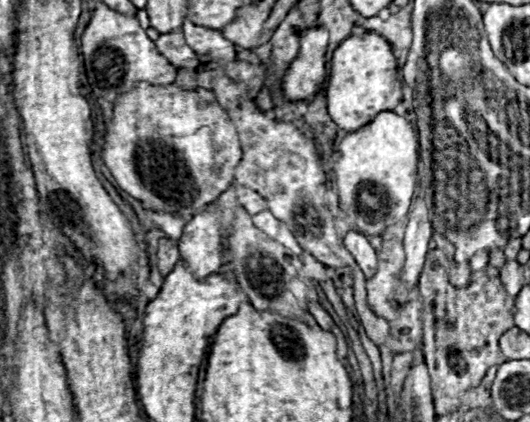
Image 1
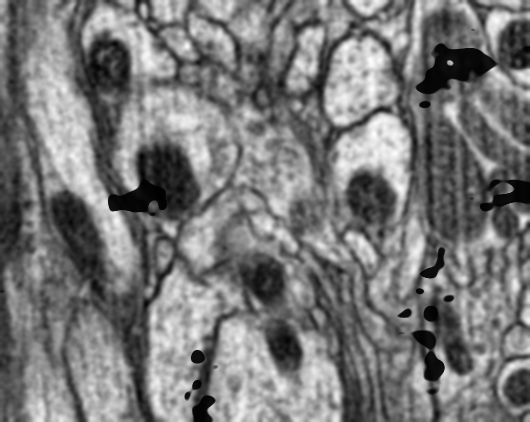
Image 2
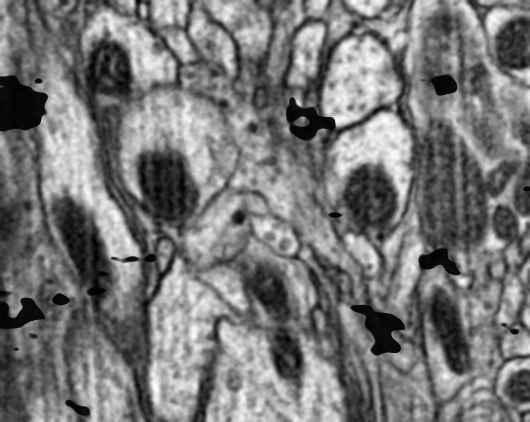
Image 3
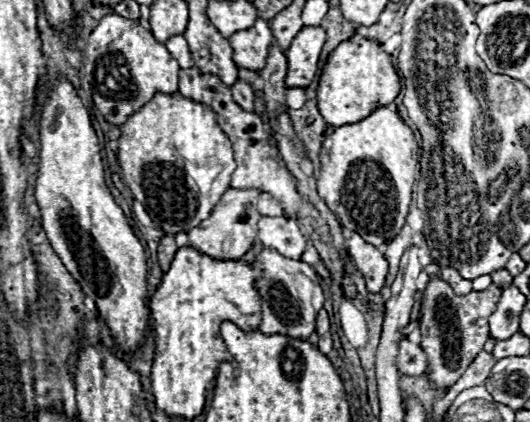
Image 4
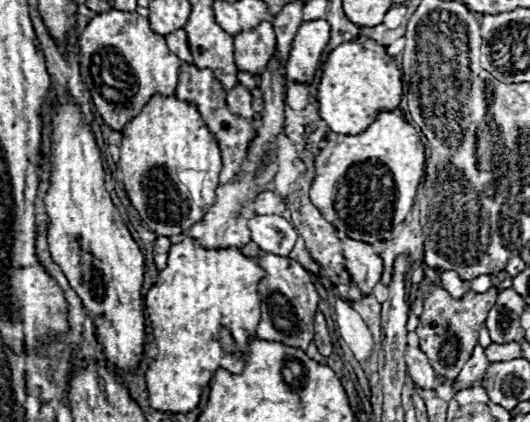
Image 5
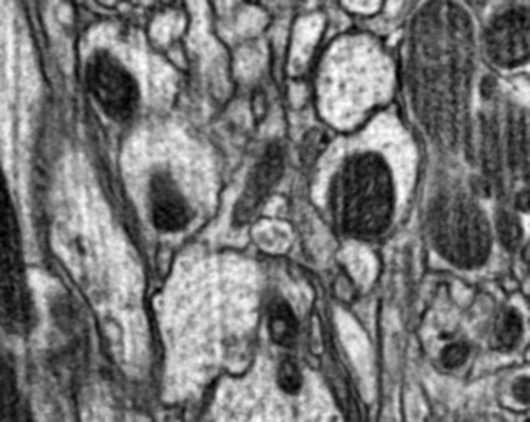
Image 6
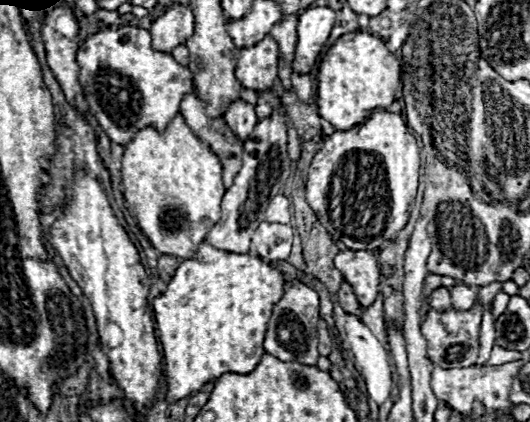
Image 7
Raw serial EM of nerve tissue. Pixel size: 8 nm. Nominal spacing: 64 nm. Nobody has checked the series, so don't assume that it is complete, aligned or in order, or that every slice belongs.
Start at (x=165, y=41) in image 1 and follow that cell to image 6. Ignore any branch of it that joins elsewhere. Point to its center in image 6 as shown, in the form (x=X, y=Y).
(x=176, y=55)

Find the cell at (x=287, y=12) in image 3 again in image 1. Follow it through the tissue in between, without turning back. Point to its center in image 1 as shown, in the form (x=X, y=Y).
(x=310, y=7)

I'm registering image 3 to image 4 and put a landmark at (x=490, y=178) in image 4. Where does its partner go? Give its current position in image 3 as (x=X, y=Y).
(x=490, y=170)

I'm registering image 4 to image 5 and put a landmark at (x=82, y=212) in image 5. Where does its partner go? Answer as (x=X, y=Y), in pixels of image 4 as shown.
(x=79, y=205)

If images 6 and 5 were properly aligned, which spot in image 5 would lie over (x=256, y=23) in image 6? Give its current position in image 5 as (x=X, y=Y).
(x=261, y=20)

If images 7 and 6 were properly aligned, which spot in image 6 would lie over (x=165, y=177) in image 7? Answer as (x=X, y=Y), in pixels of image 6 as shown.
(x=161, y=174)

